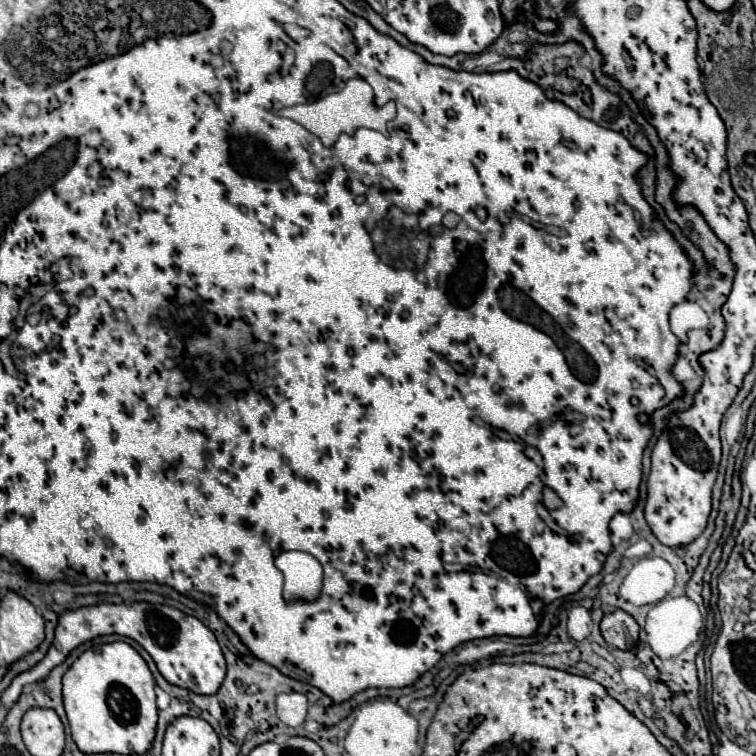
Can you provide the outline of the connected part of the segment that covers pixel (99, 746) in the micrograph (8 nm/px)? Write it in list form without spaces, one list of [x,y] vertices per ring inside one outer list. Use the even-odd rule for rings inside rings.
[[[122,641],[84,651],[62,679],[64,709],[82,753],[146,753],[156,737],[156,681],[146,661]]]

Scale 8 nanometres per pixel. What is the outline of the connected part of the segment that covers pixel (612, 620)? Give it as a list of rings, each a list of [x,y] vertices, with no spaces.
[[[616,609],[614,613],[604,615],[602,623],[602,637],[610,647],[616,649],[632,649],[638,643],[638,623],[634,621],[632,615],[628,615],[622,609]]]

